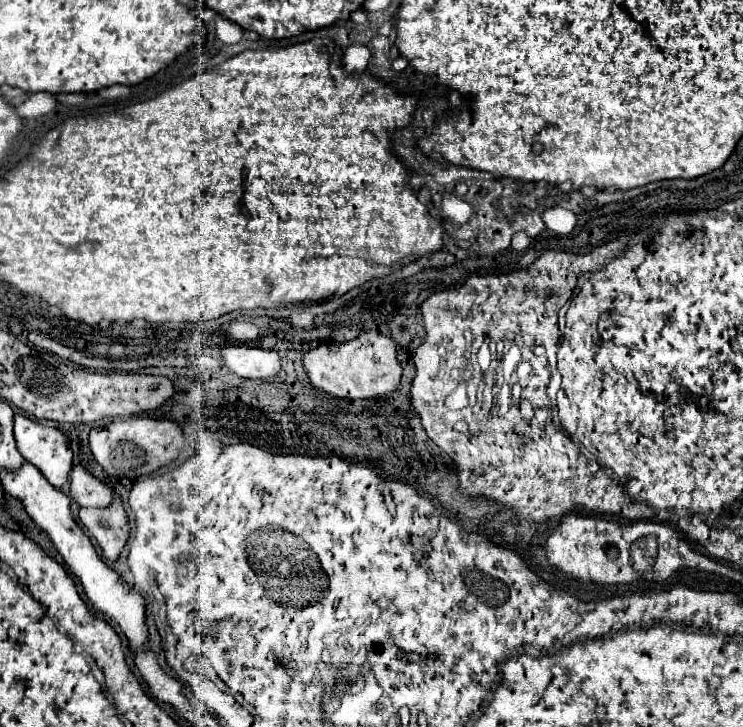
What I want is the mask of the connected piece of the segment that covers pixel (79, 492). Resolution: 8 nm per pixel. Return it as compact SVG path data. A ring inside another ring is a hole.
M81 465L73 467L69 485L71 485L71 495L77 499L81 507L103 507L103 505L109 505L113 499L113 489L101 483Z

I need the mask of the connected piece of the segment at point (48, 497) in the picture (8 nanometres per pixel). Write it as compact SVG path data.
M25 463L17 471L1 471L1 485L23 503L29 517L51 537L51 541L55 543L55 547L61 553L69 571L81 581L83 591L85 591L87 599L91 601L93 609L99 611L101 615L105 615L107 619L117 621L117 625L121 627L121 631L125 633L125 637L129 641L129 651L133 653L133 649L141 649L141 645L147 645L149 633L147 633L147 625L145 625L145 599L129 583L125 583L113 569L109 569L101 561L91 539L75 523L75 519L71 515L69 497L63 491L49 485L49 481L41 475L41 471L37 471L31 463Z

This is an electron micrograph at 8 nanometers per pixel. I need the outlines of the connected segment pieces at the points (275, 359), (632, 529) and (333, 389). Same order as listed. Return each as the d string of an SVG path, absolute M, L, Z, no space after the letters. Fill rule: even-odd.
M229 347L223 353L223 361L235 375L245 379L267 379L279 373L279 355L259 347Z
M567 513L561 517L557 529L547 537L545 551L553 567L581 581L593 581L601 585L619 585L639 579L665 581L685 565L679 553L681 539L683 535L665 523L635 521L623 525L611 519L601 519L597 515ZM633 541L635 541L635 559L631 557ZM613 547L619 551L617 559L609 559L607 555L607 551Z
M365 331L357 339L333 345L319 345L303 357L311 383L341 399L367 399L397 389L403 367L397 359L397 343L379 331Z

